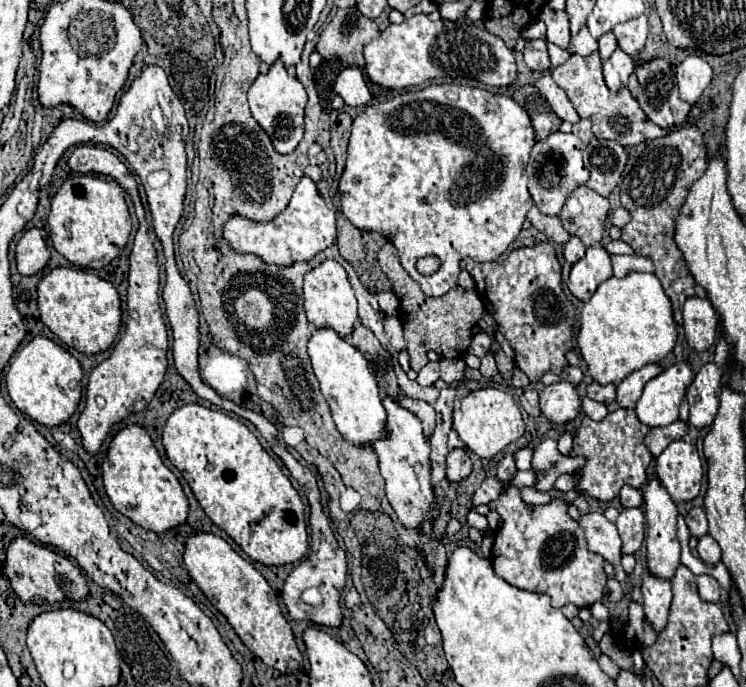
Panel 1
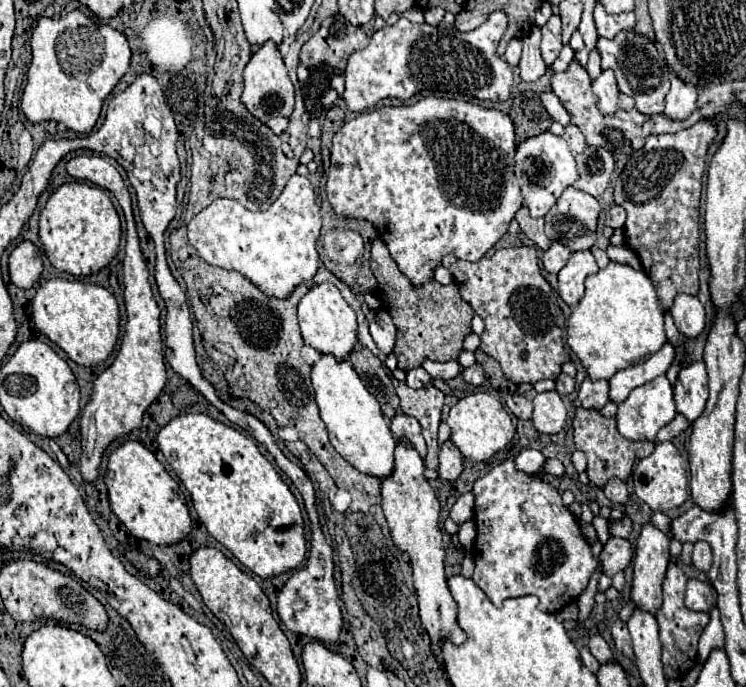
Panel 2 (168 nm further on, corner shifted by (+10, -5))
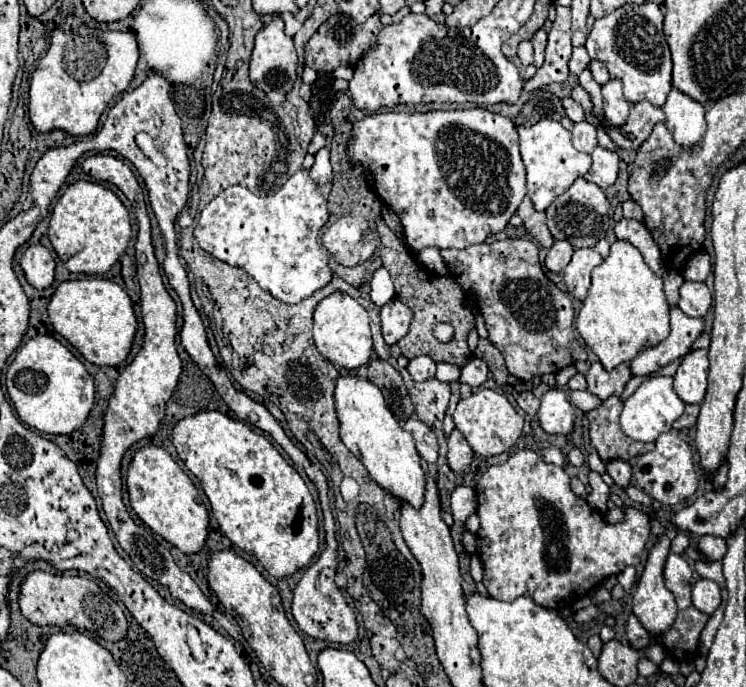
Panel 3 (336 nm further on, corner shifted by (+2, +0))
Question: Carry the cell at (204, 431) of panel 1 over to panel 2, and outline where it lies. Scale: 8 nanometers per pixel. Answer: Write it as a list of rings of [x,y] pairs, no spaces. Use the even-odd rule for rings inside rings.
[[[180,414],[158,432],[156,442],[168,466],[176,472],[176,476],[190,492],[198,518],[206,526],[208,534],[226,546],[246,568],[250,568],[260,578],[270,578],[294,570],[304,562],[306,542],[300,506],[286,482],[282,482],[274,466],[258,452],[256,444],[250,438],[232,426],[212,420],[206,414]]]

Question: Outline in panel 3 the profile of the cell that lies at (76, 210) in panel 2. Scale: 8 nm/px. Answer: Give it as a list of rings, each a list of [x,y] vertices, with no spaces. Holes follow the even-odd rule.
[[[76,181],[54,205],[48,237],[70,273],[102,275],[124,255],[132,238],[131,218],[128,209],[108,187],[92,181]]]

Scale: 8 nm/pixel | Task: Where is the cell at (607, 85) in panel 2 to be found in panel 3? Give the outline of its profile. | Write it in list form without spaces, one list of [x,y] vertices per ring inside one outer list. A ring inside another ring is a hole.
[[[618,79],[608,81],[602,87],[602,97],[604,97],[604,117],[608,121],[608,125],[612,127],[620,127],[626,123],[628,119],[628,111],[630,111],[630,103],[624,99],[622,95],[622,85]]]

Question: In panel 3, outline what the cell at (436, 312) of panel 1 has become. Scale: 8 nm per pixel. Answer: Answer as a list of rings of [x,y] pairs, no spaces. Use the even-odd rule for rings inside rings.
[[[382,219],[376,221],[376,231],[380,235],[382,265],[392,275],[392,281],[394,281],[394,287],[396,287],[396,297],[414,311],[414,319],[412,319],[408,335],[398,341],[402,355],[408,357],[408,359],[418,357],[418,355],[430,355],[436,363],[452,363],[452,365],[464,367],[472,359],[472,351],[468,349],[466,337],[468,337],[468,331],[476,323],[474,323],[474,315],[462,305],[462,301],[464,301],[462,287],[448,275],[444,275],[444,277],[442,275],[432,275],[432,271],[424,269],[412,257],[412,253],[400,243],[396,233],[390,231],[390,227]],[[438,323],[450,323],[456,329],[456,337],[450,343],[440,343],[432,335],[432,331]]]

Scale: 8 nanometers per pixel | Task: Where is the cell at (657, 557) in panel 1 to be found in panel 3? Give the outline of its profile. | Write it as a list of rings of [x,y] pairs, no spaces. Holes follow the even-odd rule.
[[[666,531],[658,543],[654,545],[650,557],[648,557],[648,563],[644,567],[644,573],[638,581],[638,587],[636,587],[636,593],[634,593],[634,599],[632,599],[632,613],[638,617],[638,621],[644,625],[644,629],[656,637],[660,637],[662,633],[666,633],[674,619],[676,619],[676,601],[672,597],[672,593],[666,589],[664,585],[664,577],[662,577],[662,569],[664,569],[664,561],[670,553],[670,541],[676,537],[676,531]]]

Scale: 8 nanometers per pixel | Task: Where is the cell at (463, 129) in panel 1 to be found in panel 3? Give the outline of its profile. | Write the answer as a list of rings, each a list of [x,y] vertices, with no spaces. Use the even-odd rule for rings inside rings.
[[[480,107],[430,113],[372,113],[354,123],[348,157],[352,163],[362,163],[372,191],[384,205],[396,211],[404,225],[408,249],[414,255],[424,247],[464,249],[482,243],[488,235],[508,225],[526,195],[526,169],[518,151],[516,125],[500,113],[490,113]]]

